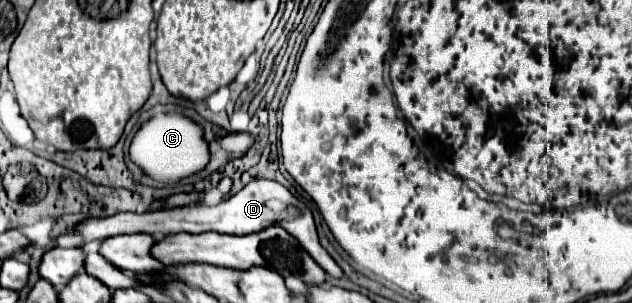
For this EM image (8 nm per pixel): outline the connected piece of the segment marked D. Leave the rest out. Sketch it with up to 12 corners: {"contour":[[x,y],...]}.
{"contour":[[256,179],[214,207],[86,219],[82,243],[128,233],[248,235],[278,225],[330,275],[310,209]]}

